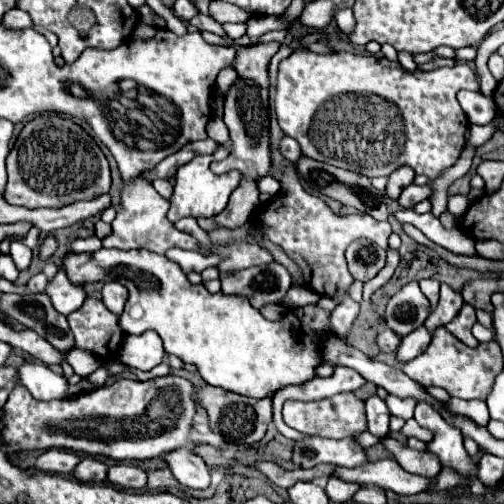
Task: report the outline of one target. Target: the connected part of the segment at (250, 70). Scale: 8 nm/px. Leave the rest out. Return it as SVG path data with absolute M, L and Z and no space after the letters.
M268 42L268 44L254 44L254 46L240 46L234 68L238 76L242 78L252 78L258 86L268 88L268 64L270 58L278 52L280 42Z

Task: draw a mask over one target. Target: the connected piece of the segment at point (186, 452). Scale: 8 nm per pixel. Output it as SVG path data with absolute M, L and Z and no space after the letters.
M176 448L164 456L174 478L188 488L204 490L210 486L210 468L192 448Z

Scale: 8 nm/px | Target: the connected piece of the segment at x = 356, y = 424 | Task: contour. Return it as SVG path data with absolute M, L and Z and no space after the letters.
M342 392L338 396L330 396L314 402L286 400L282 414L284 414L284 422L302 434L316 434L326 438L356 438L366 430L364 400L356 398L352 392Z

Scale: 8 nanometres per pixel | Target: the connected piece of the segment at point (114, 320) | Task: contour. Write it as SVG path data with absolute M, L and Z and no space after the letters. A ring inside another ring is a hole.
M86 298L84 304L68 316L76 338L76 348L92 352L102 360L114 360L124 340L118 316L112 314L100 298Z

